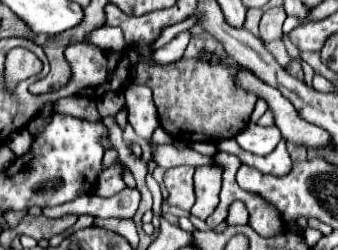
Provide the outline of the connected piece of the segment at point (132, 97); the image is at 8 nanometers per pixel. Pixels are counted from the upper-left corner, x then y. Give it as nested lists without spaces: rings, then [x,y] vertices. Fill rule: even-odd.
[[[132,83],[124,91],[126,95],[126,109],[128,109],[128,123],[140,137],[150,139],[154,129],[158,127],[158,113],[152,101],[152,91],[146,85]]]

